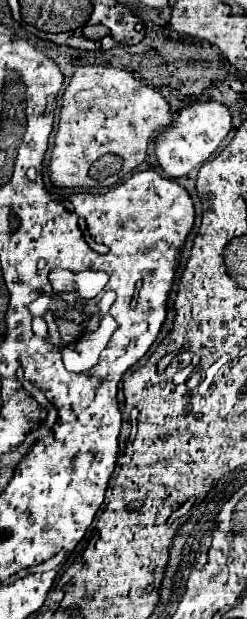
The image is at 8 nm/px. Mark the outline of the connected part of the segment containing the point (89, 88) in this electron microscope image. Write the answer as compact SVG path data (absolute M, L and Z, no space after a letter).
M80 66L62 96L50 178L62 188L110 188L144 162L146 146L170 124L170 104L160 90L144 86L120 68Z

